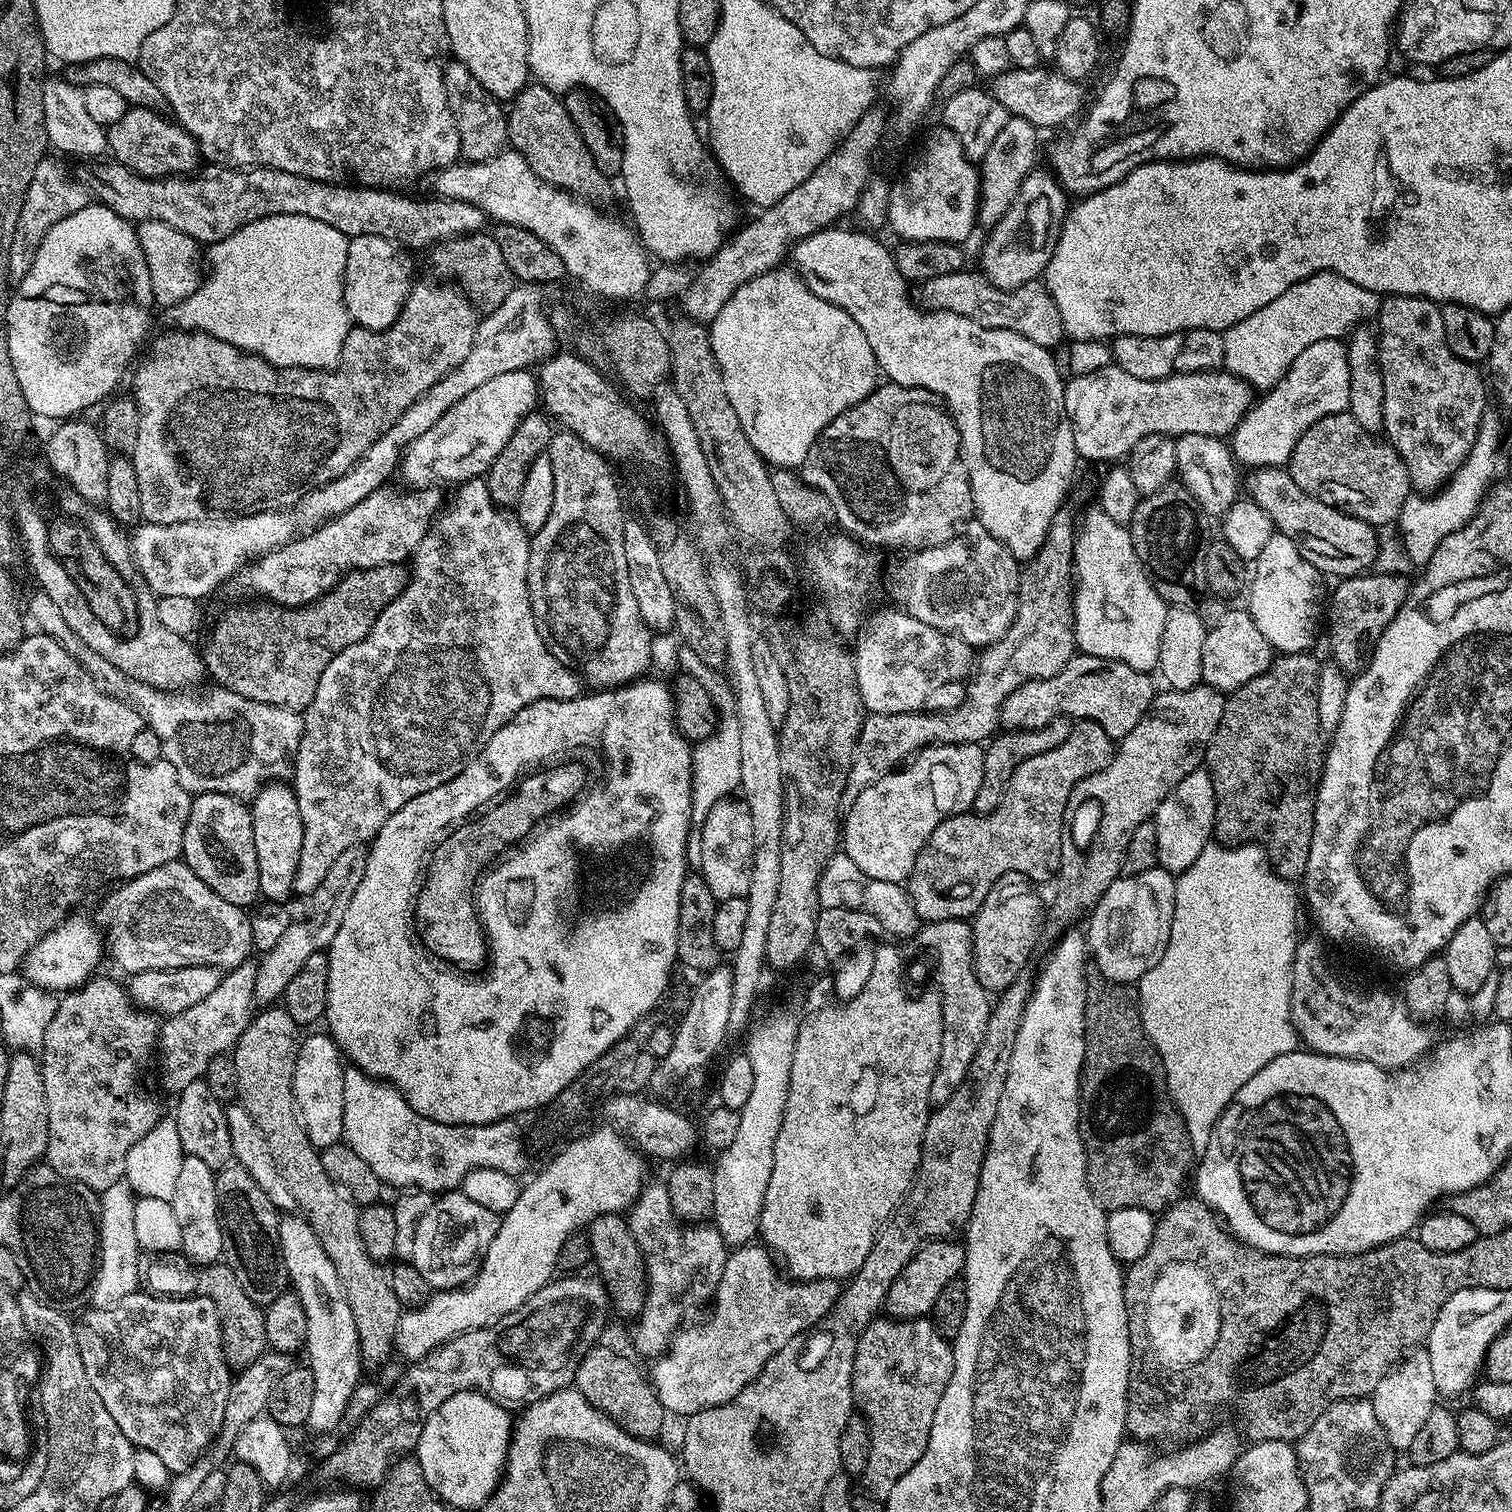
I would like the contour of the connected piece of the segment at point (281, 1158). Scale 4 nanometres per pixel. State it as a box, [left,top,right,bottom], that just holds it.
[230,1006,402,1364]

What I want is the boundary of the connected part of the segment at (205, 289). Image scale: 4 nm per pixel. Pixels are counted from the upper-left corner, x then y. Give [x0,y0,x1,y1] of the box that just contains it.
[167,214,350,370]

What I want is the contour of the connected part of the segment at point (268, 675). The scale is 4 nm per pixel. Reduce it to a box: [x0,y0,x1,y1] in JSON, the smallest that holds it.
[203,564,406,713]

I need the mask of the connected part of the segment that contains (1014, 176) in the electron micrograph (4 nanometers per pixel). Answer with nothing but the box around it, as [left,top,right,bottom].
[976,116,1037,230]

